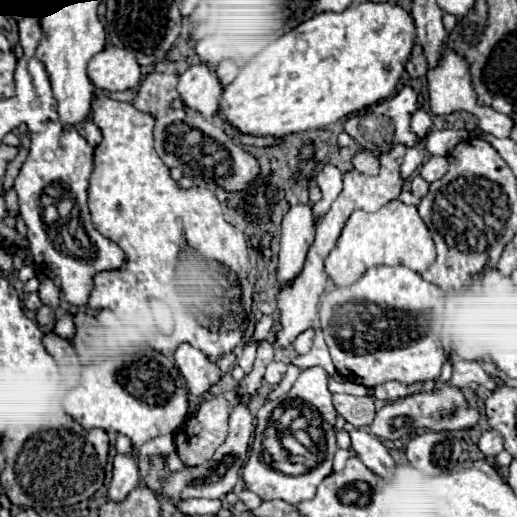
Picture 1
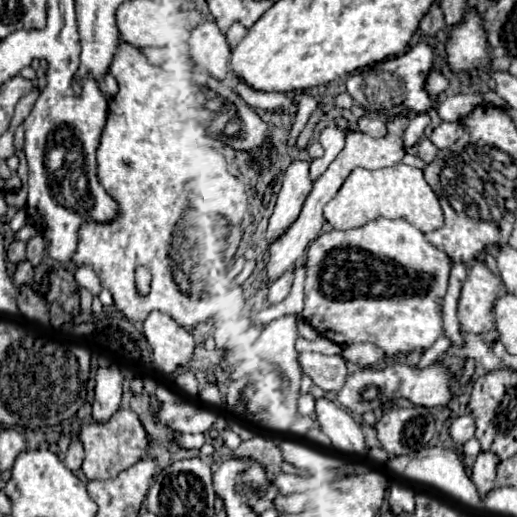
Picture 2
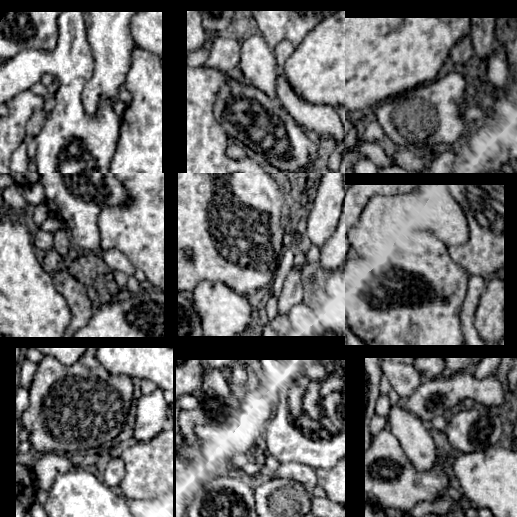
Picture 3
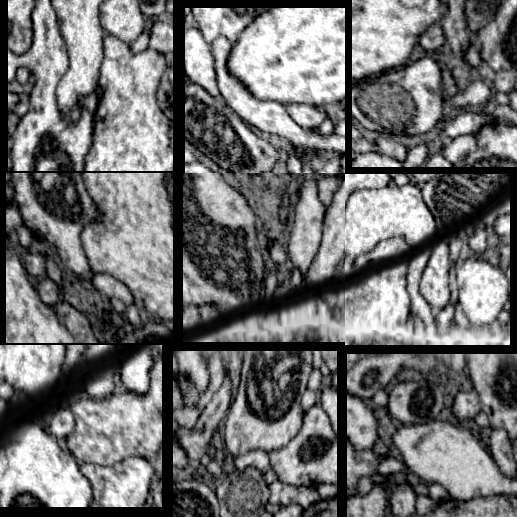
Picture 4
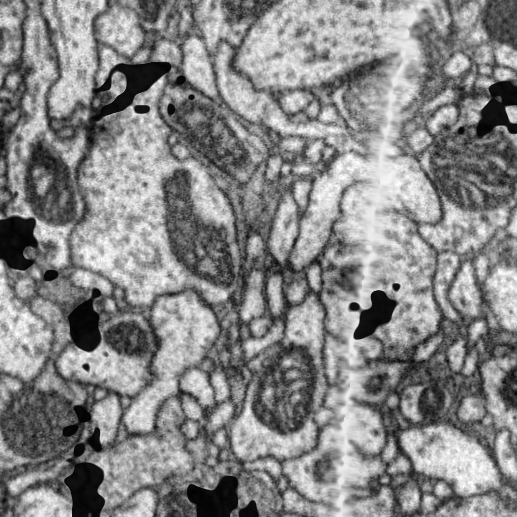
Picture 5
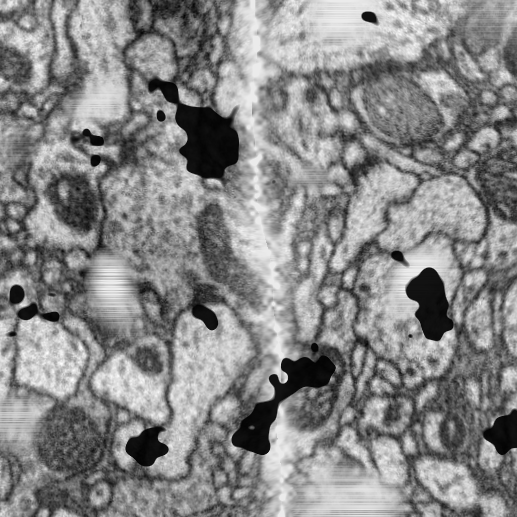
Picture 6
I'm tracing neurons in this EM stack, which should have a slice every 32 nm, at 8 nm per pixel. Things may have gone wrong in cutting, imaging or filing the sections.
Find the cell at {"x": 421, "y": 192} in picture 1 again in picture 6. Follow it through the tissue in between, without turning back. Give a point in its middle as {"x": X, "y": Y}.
{"x": 465, "y": 158}

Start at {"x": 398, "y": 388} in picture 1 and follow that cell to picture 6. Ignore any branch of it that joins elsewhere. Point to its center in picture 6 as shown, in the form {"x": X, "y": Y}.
{"x": 384, "y": 369}

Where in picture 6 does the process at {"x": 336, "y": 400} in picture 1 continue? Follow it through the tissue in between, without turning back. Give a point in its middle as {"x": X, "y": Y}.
{"x": 377, "y": 386}

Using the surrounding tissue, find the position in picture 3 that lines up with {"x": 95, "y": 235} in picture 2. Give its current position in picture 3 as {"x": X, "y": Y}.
{"x": 118, "y": 224}

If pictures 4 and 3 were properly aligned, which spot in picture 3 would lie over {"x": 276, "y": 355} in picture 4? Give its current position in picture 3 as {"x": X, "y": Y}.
{"x": 325, "y": 379}

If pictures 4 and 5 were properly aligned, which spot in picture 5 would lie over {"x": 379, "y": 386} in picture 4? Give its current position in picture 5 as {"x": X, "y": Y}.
{"x": 388, "y": 389}

